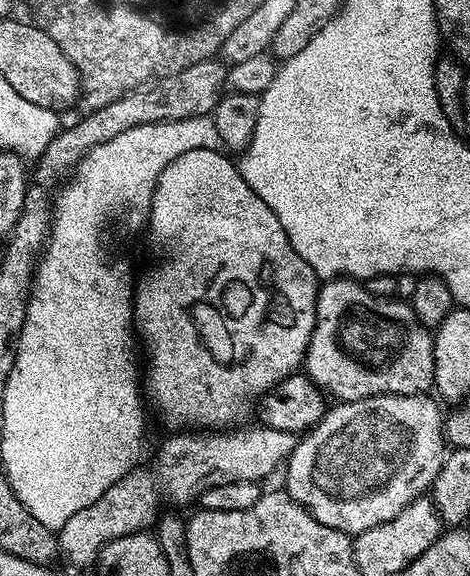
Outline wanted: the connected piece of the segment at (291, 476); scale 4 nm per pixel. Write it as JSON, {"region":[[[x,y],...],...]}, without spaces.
{"region":[[[383,395],[381,397],[366,397],[360,401],[332,404],[328,408],[327,414],[315,424],[315,428],[298,438],[295,449],[291,456],[287,458],[285,462],[285,470],[287,469],[285,492],[305,511],[309,511],[309,515],[313,515],[313,519],[317,519],[317,523],[325,523],[325,527],[333,527],[337,531],[348,535],[358,535],[377,527],[381,523],[389,523],[389,519],[401,515],[401,511],[405,511],[405,507],[412,505],[417,498],[424,496],[430,490],[432,483],[437,479],[437,475],[445,463],[449,446],[447,438],[443,436],[445,413],[444,410],[439,410],[438,404],[440,405],[440,402],[431,395],[417,397],[413,395]]]}

